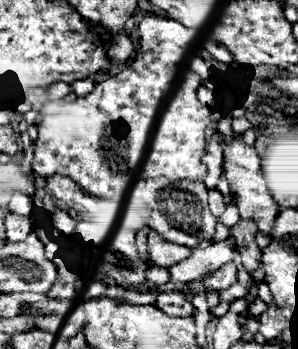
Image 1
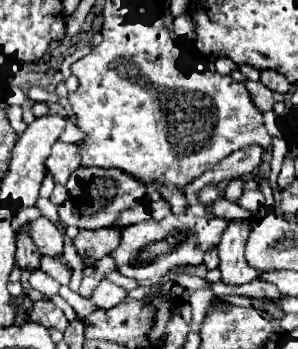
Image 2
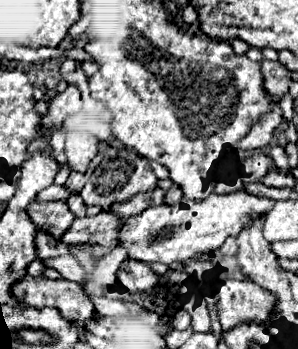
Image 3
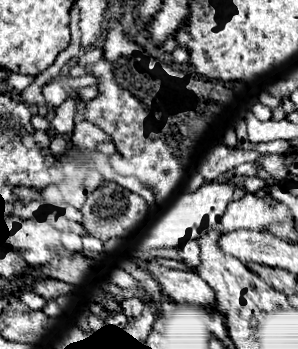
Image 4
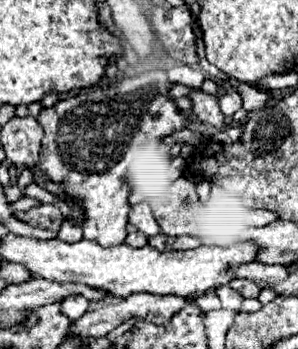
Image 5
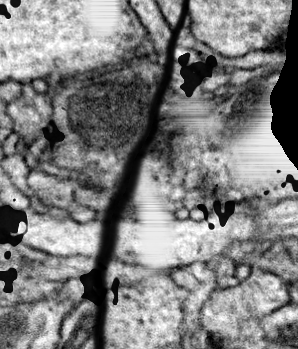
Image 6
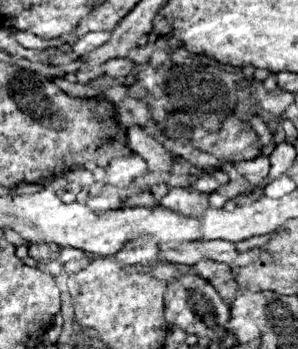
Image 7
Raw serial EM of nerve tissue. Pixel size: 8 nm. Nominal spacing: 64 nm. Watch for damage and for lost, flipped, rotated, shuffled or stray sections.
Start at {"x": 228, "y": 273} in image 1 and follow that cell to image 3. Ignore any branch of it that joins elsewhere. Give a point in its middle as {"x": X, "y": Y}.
{"x": 86, "y": 260}

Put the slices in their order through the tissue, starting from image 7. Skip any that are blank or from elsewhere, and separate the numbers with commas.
7, 6, 5, 4, 3, 2, 1

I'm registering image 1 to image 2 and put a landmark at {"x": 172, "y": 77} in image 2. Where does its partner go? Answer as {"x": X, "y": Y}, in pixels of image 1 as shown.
{"x": 135, "y": 105}

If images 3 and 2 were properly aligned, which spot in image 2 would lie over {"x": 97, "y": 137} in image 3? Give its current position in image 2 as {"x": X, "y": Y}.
{"x": 81, "y": 155}

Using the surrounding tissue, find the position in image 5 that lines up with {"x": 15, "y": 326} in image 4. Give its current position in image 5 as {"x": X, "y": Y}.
{"x": 290, "y": 319}

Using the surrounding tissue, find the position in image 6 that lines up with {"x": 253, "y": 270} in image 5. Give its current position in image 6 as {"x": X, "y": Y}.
{"x": 228, "y": 245}

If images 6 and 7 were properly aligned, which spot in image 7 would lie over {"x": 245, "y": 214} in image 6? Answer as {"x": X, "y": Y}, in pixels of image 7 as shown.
{"x": 20, "y": 194}

